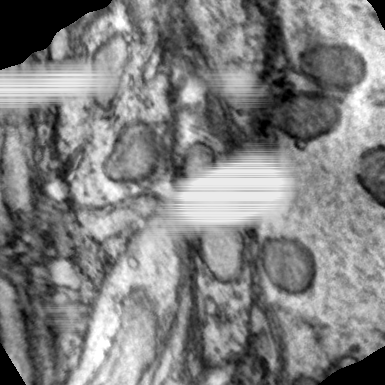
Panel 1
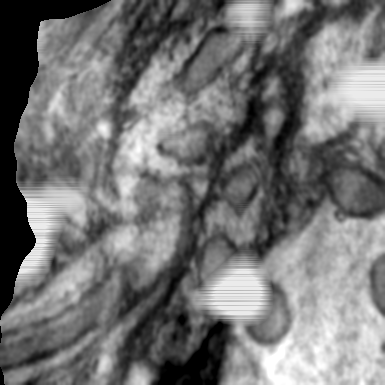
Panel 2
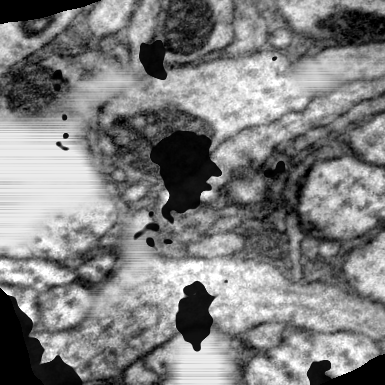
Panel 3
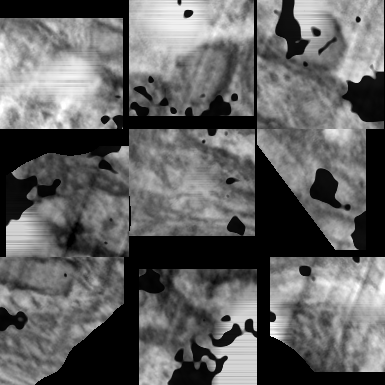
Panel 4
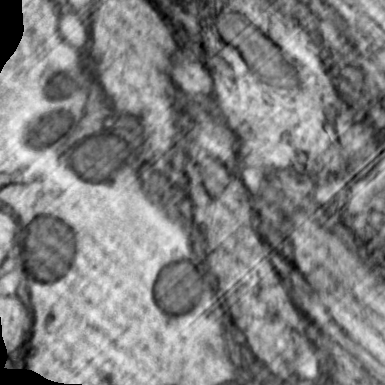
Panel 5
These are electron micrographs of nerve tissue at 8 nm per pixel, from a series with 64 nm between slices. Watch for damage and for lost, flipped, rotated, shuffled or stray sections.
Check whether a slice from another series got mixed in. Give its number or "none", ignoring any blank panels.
3

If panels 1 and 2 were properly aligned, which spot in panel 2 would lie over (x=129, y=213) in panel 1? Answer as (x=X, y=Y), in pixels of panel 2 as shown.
(x=158, y=186)

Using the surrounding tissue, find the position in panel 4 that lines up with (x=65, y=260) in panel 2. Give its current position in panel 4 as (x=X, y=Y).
(x=336, y=317)

